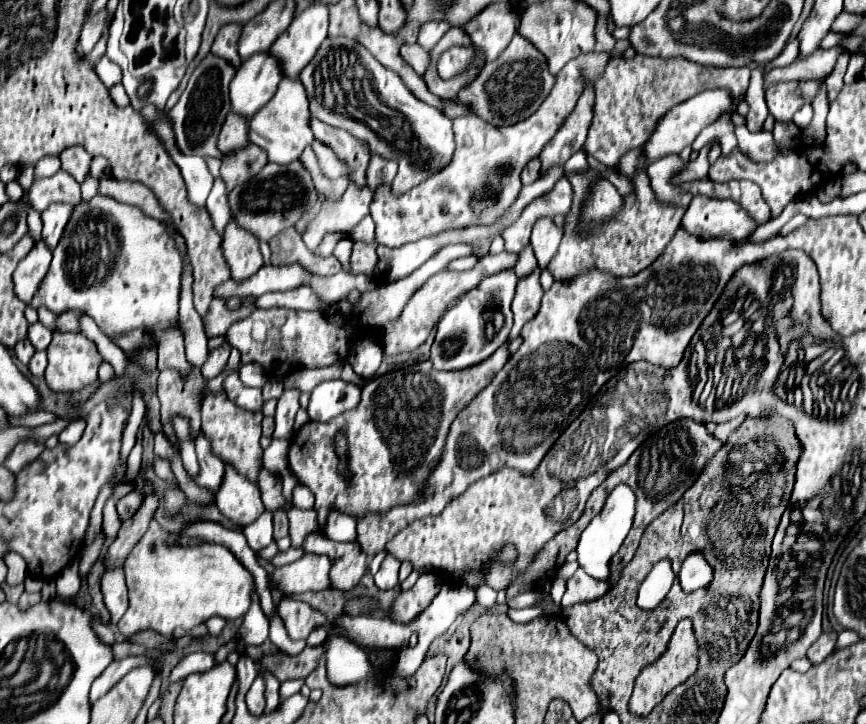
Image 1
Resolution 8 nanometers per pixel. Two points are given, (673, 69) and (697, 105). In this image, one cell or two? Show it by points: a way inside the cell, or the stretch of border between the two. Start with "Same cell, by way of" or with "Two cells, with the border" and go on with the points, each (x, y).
Two cells, with the border (651, 134), (658, 120), (673, 105), (681, 104), (700, 92), (715, 89), (727, 90), (731, 103)

